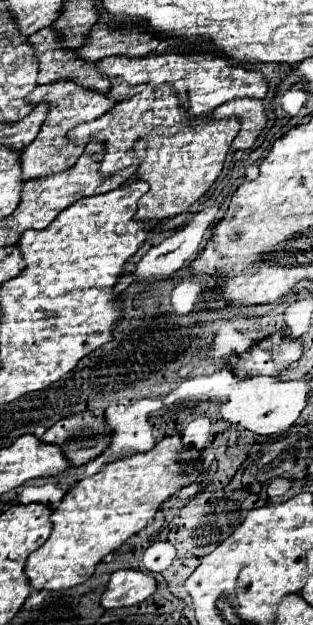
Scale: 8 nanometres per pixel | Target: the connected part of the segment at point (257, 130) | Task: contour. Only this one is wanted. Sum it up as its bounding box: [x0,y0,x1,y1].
[211,98,267,150]

